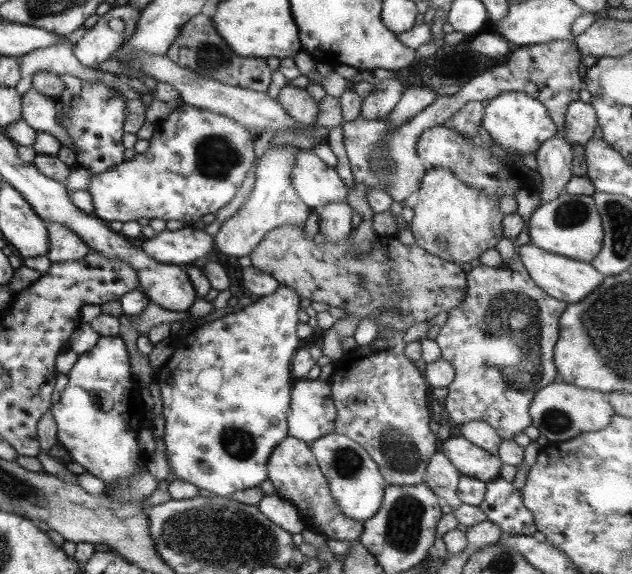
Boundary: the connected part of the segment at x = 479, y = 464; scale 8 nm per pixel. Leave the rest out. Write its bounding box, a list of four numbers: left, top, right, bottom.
[439,434,502,482]

